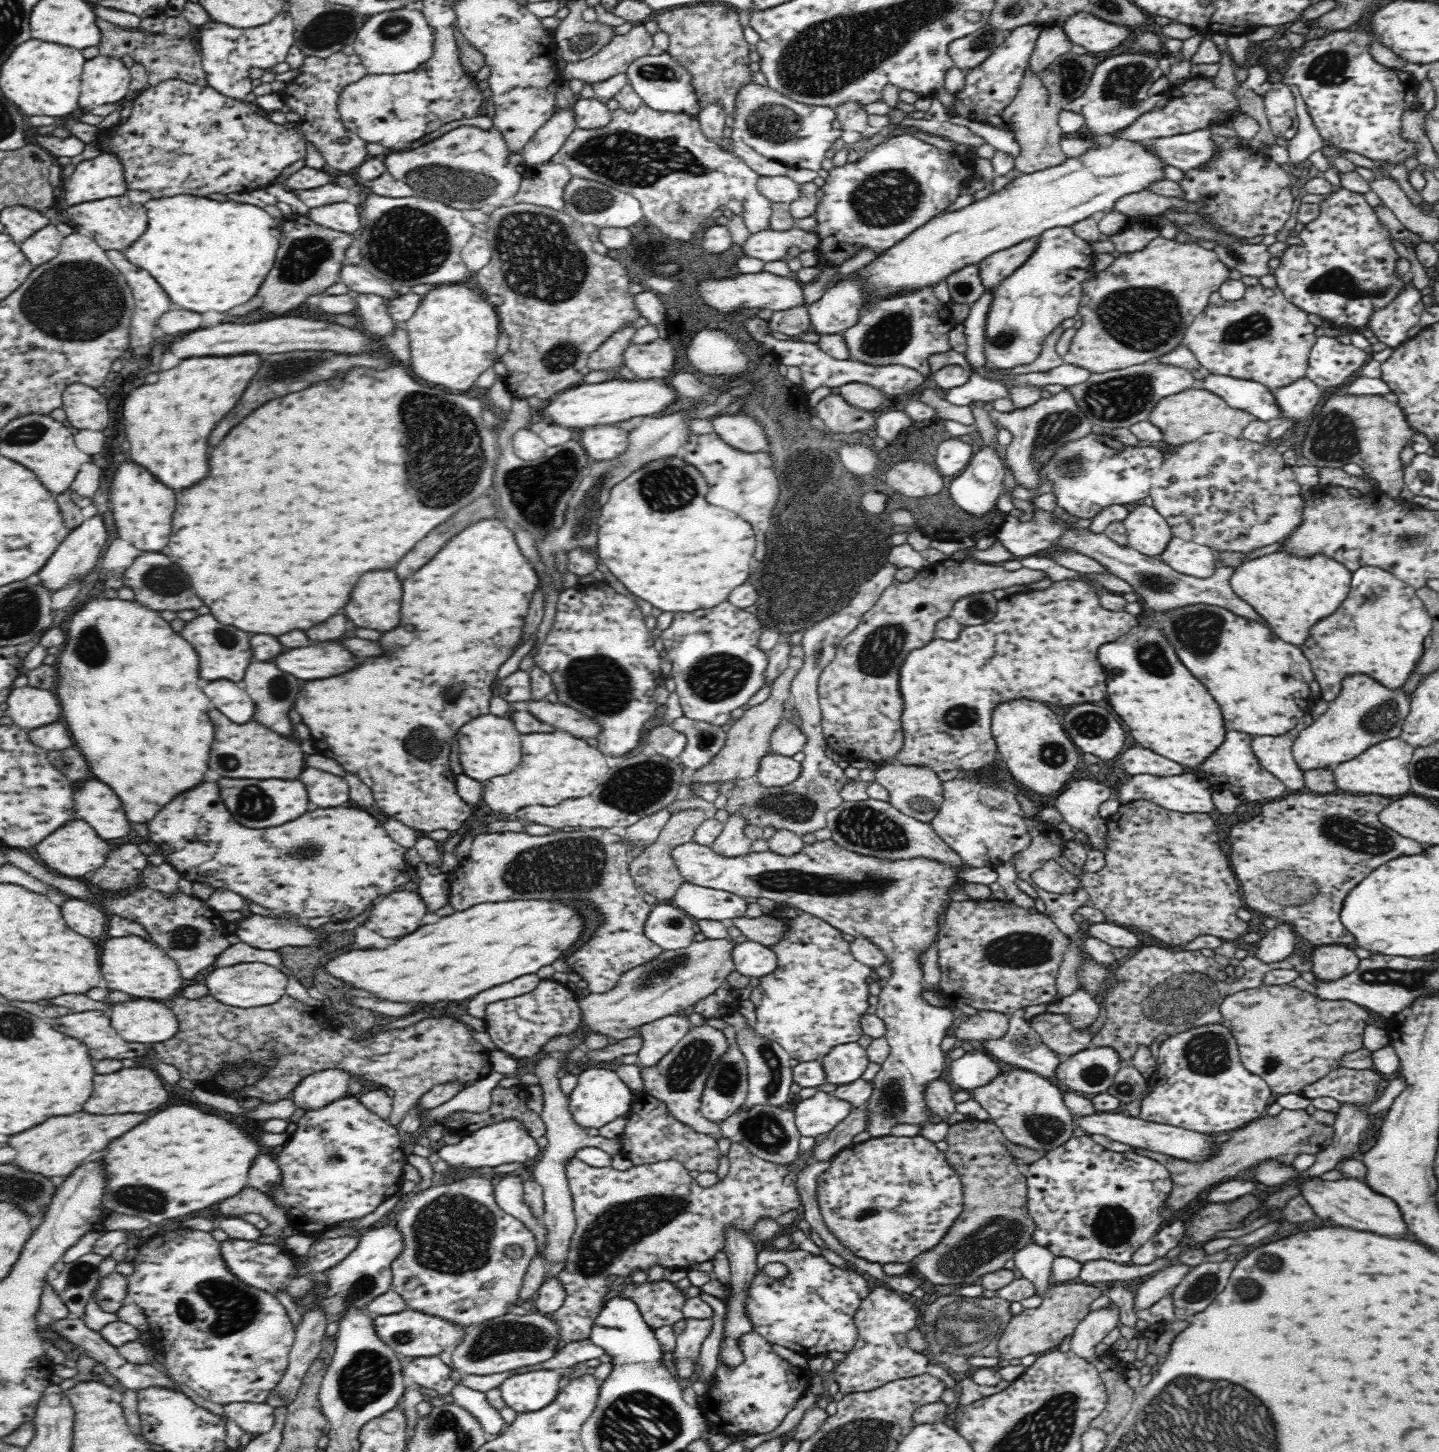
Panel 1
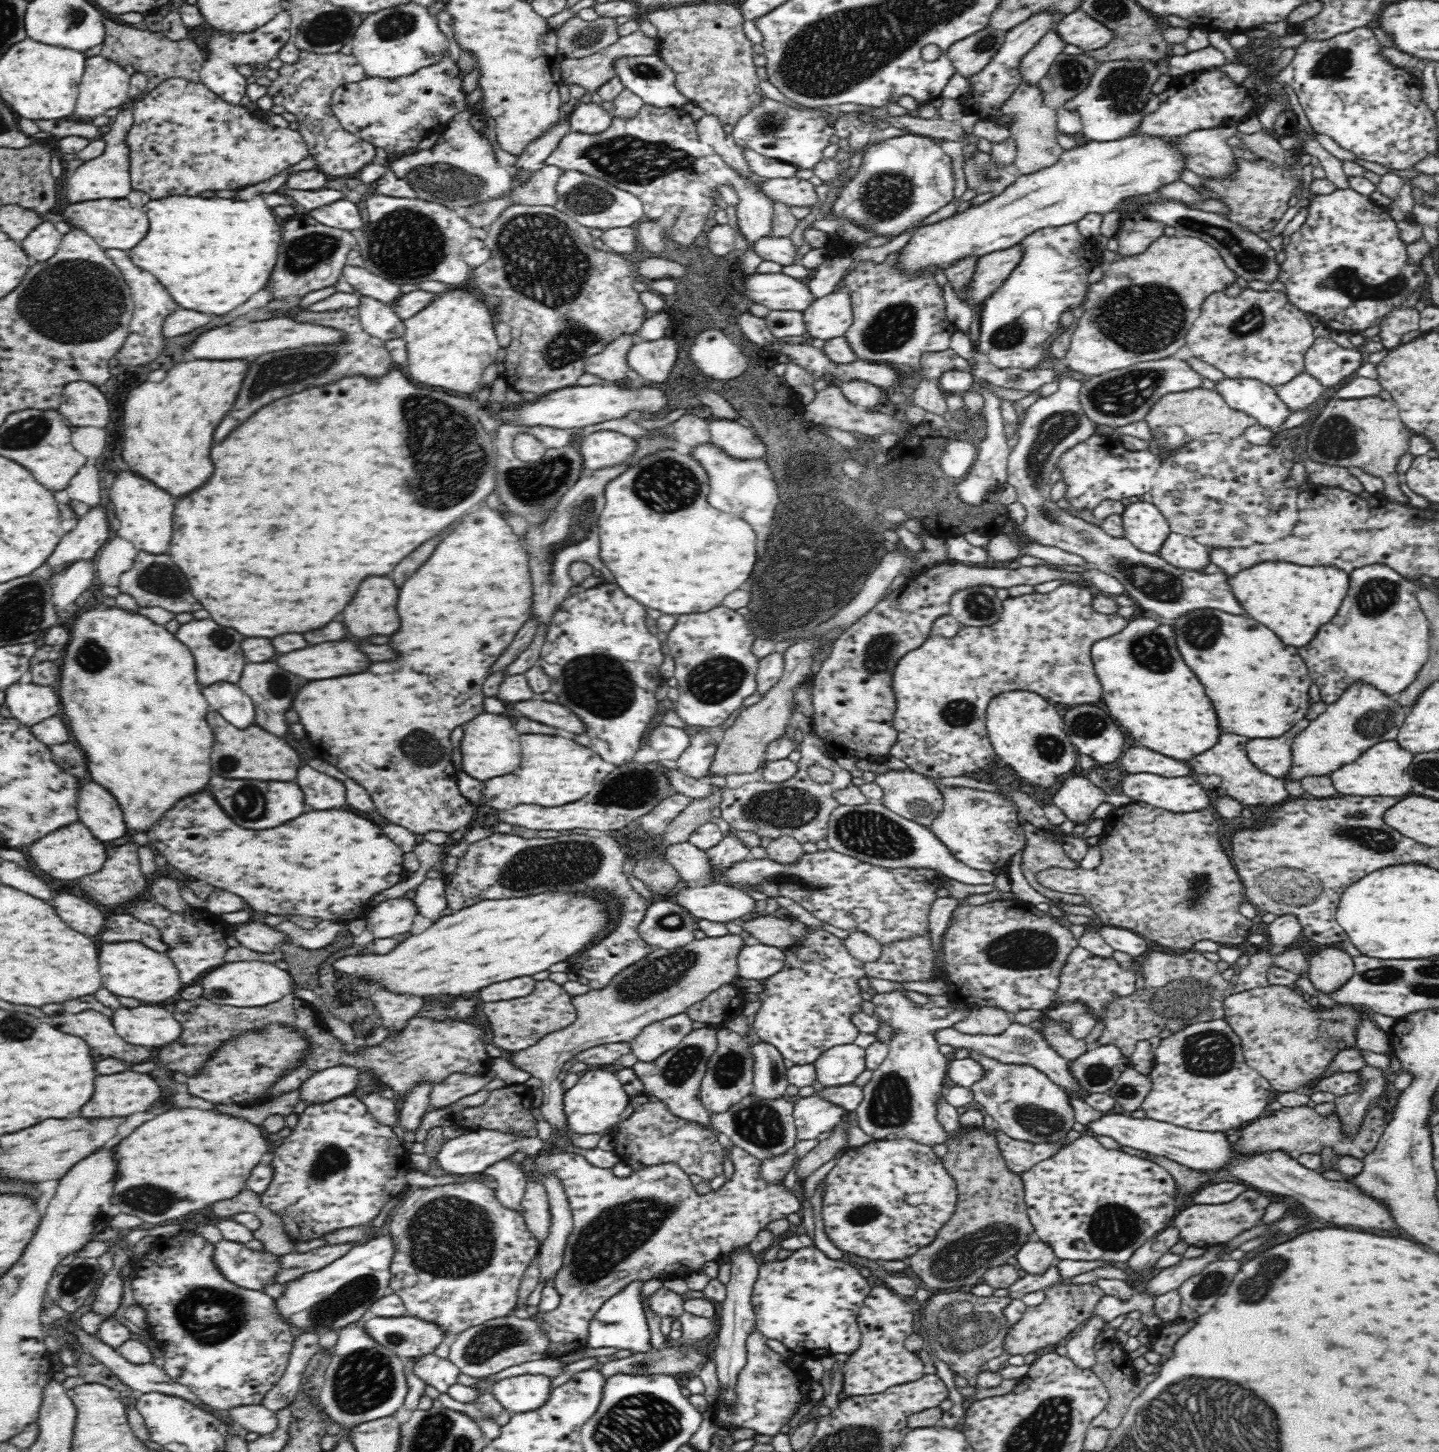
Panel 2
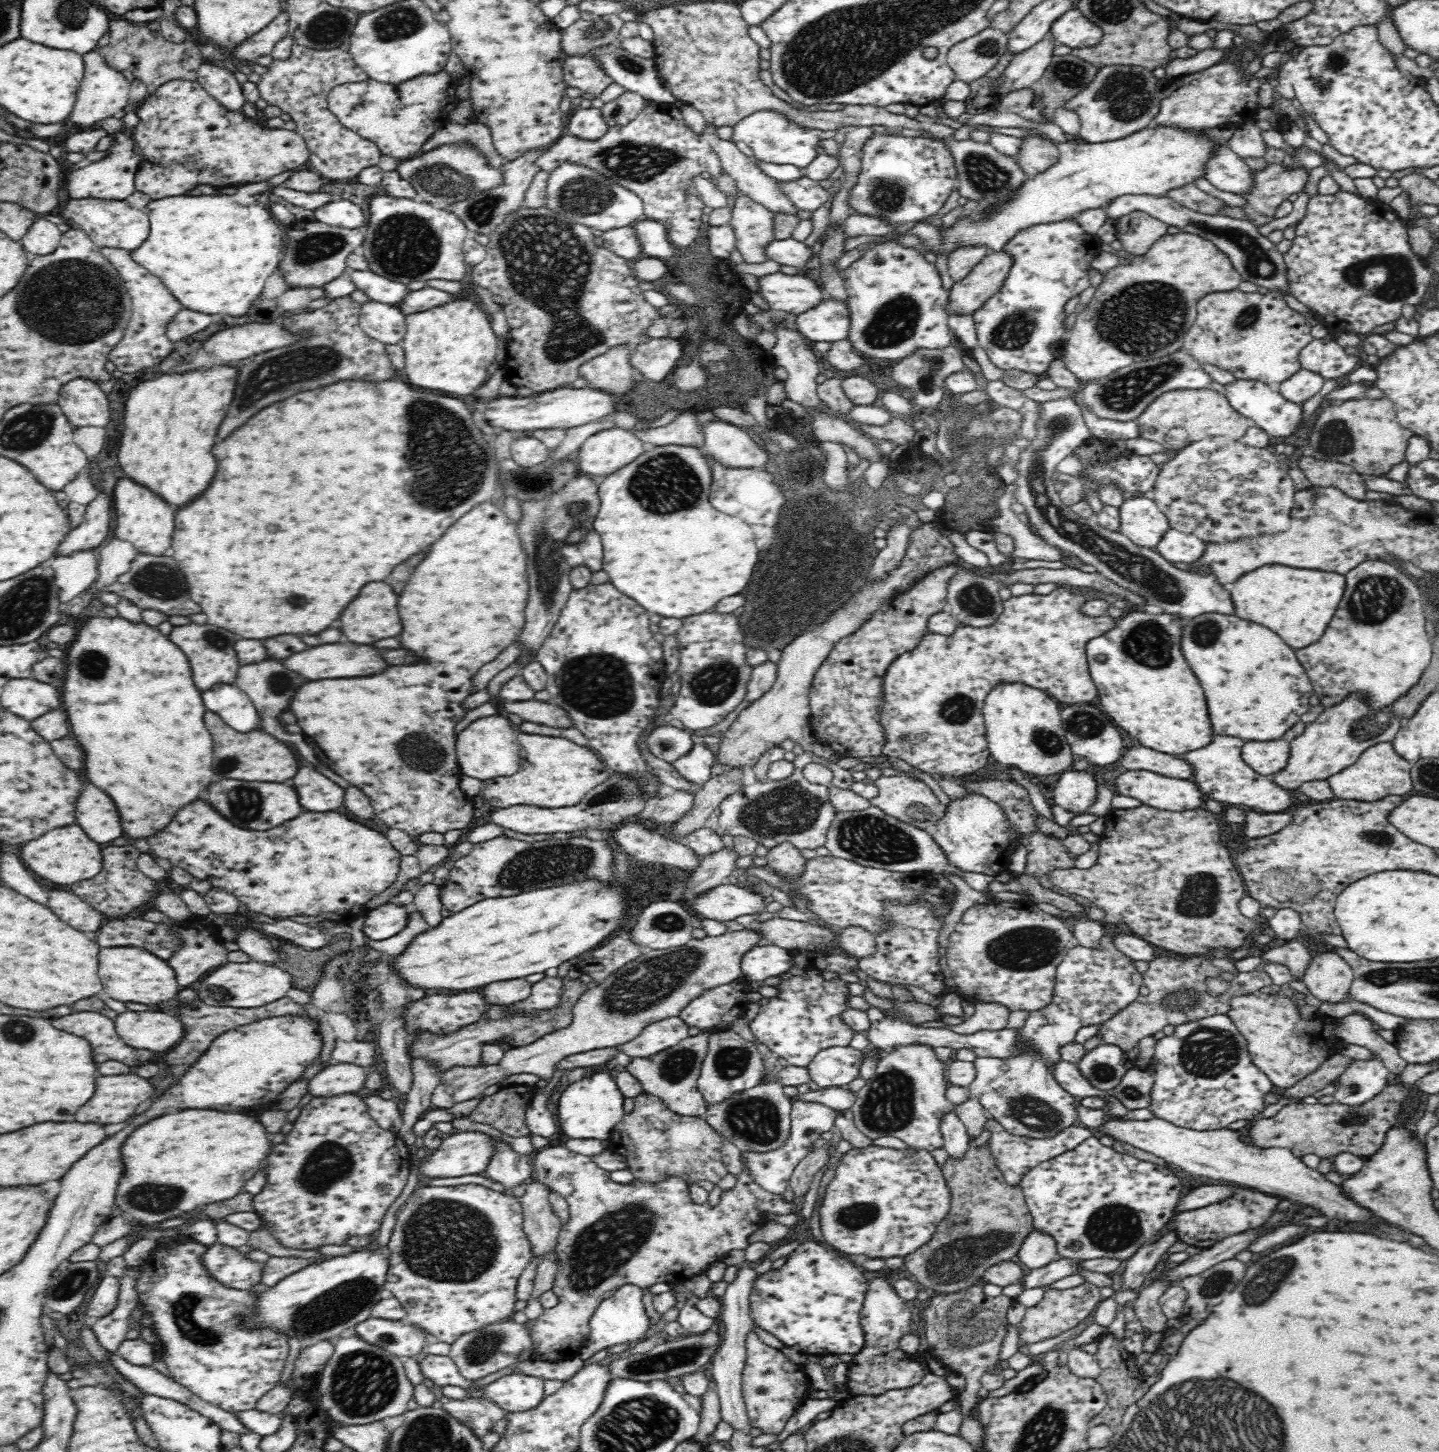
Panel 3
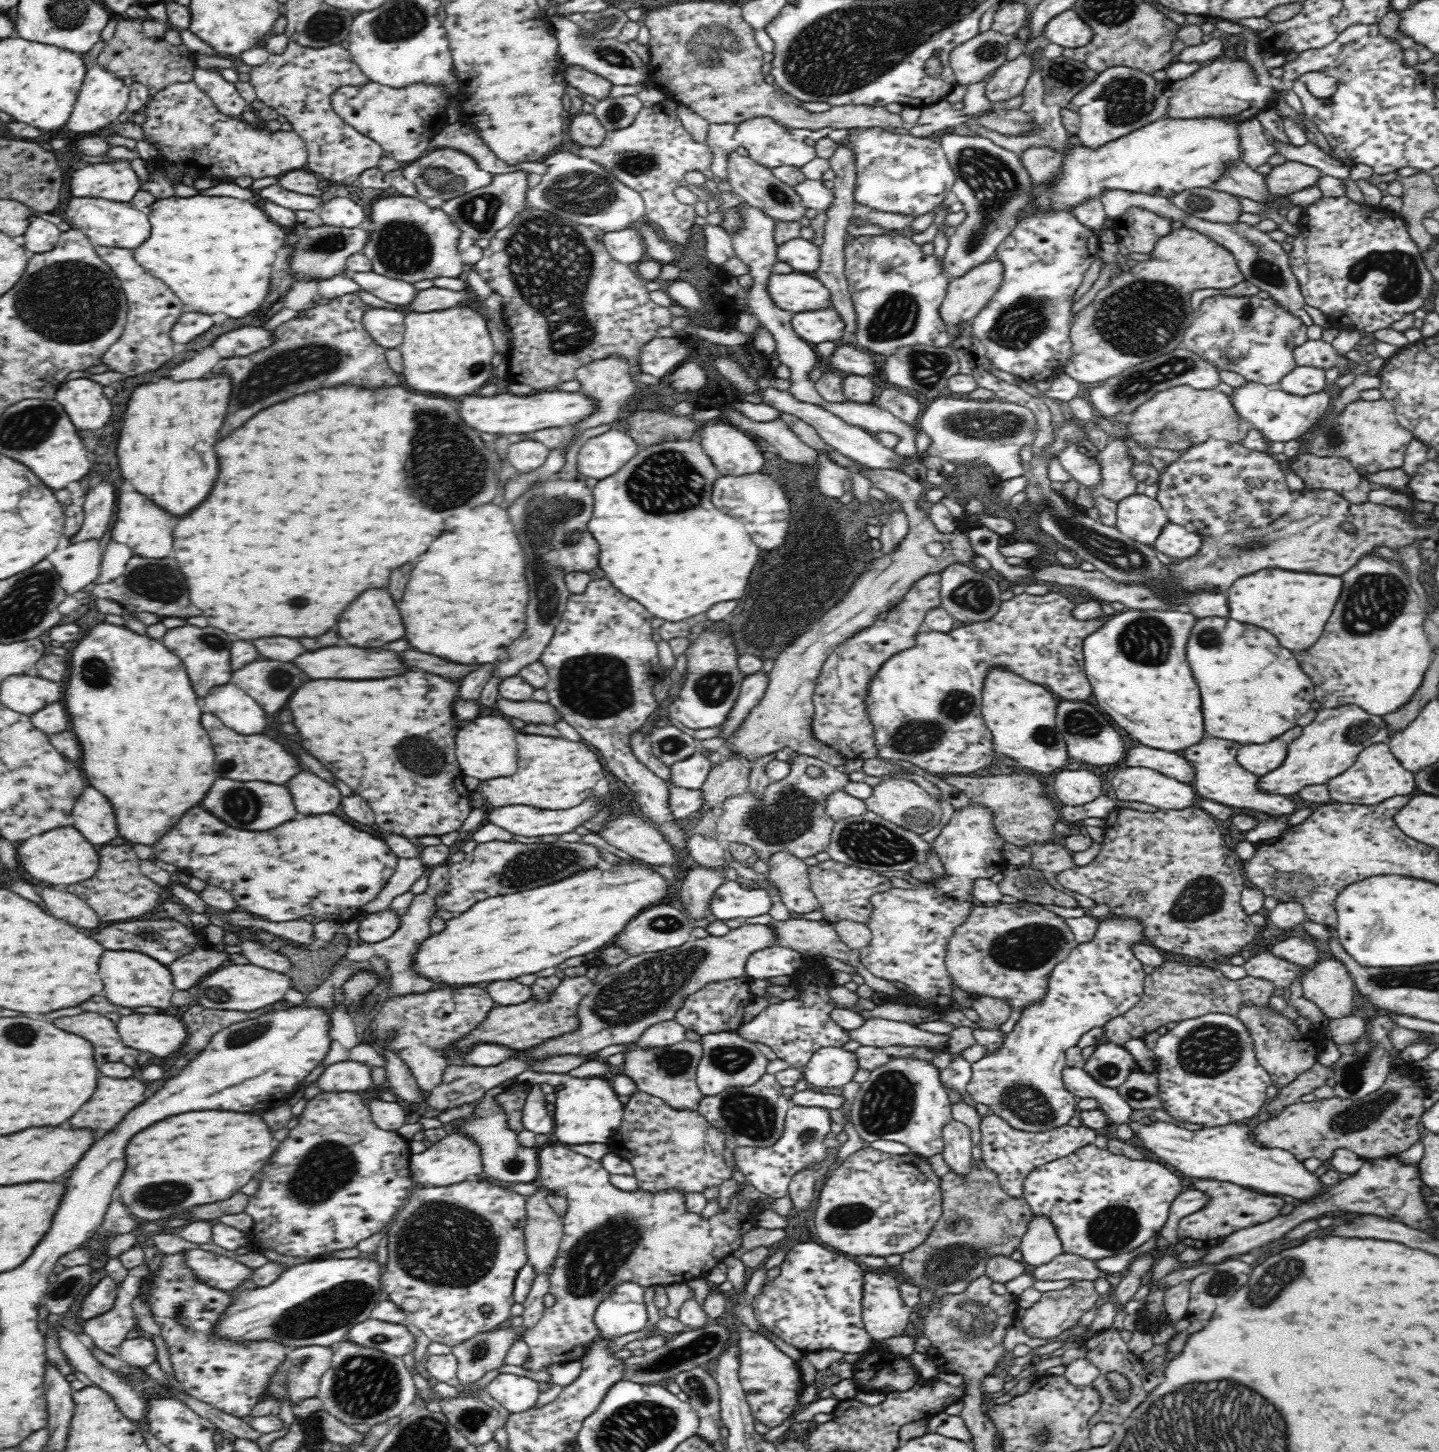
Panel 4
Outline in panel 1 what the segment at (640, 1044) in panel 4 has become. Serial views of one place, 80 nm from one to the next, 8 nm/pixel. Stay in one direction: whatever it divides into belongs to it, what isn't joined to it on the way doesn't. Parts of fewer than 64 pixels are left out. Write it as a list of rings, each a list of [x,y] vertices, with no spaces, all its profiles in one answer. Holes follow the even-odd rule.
[[[690,1005],[685,1009],[684,1017],[668,1016],[655,1022],[644,1024],[639,1029],[640,1037],[644,1037],[644,1046],[638,1052],[638,1058],[642,1068],[652,1068],[658,1064],[666,1054],[678,1043],[692,1028],[689,1016],[696,1005]]]

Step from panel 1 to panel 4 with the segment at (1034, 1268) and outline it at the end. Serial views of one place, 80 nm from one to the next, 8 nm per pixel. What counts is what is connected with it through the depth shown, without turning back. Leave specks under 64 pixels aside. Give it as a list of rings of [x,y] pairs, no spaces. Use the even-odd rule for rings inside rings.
[[[1035,1216],[1030,1221],[1018,1249],[1021,1251],[1022,1260],[1035,1267],[1048,1264],[1063,1253],[1056,1229],[1048,1221],[1048,1217]]]

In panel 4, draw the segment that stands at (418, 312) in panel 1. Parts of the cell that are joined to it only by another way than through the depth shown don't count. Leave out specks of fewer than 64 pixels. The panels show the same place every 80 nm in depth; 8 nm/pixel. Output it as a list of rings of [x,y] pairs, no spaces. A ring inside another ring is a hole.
[[[468,303],[446,310],[407,313],[403,341],[398,346],[403,356],[404,380],[420,392],[466,396],[493,379],[494,344],[484,316]]]

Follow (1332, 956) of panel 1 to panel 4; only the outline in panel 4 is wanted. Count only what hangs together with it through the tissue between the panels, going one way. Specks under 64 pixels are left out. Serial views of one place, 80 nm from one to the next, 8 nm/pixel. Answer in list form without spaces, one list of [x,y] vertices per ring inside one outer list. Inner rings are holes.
[[[1326,958],[1309,968],[1302,979],[1304,996],[1312,1000],[1328,1020],[1352,1015],[1354,981],[1336,959]]]

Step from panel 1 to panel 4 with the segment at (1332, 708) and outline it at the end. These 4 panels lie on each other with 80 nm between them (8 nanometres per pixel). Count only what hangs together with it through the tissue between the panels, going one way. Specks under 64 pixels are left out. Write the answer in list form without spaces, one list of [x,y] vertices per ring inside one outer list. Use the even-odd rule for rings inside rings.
[[[1342,704],[1334,709],[1320,708],[1314,721],[1305,726],[1302,734],[1288,745],[1282,766],[1259,777],[1259,788],[1292,796],[1304,786],[1327,784],[1330,778],[1352,766],[1364,748],[1388,742],[1390,736],[1391,730],[1382,716],[1368,714],[1357,704]]]

